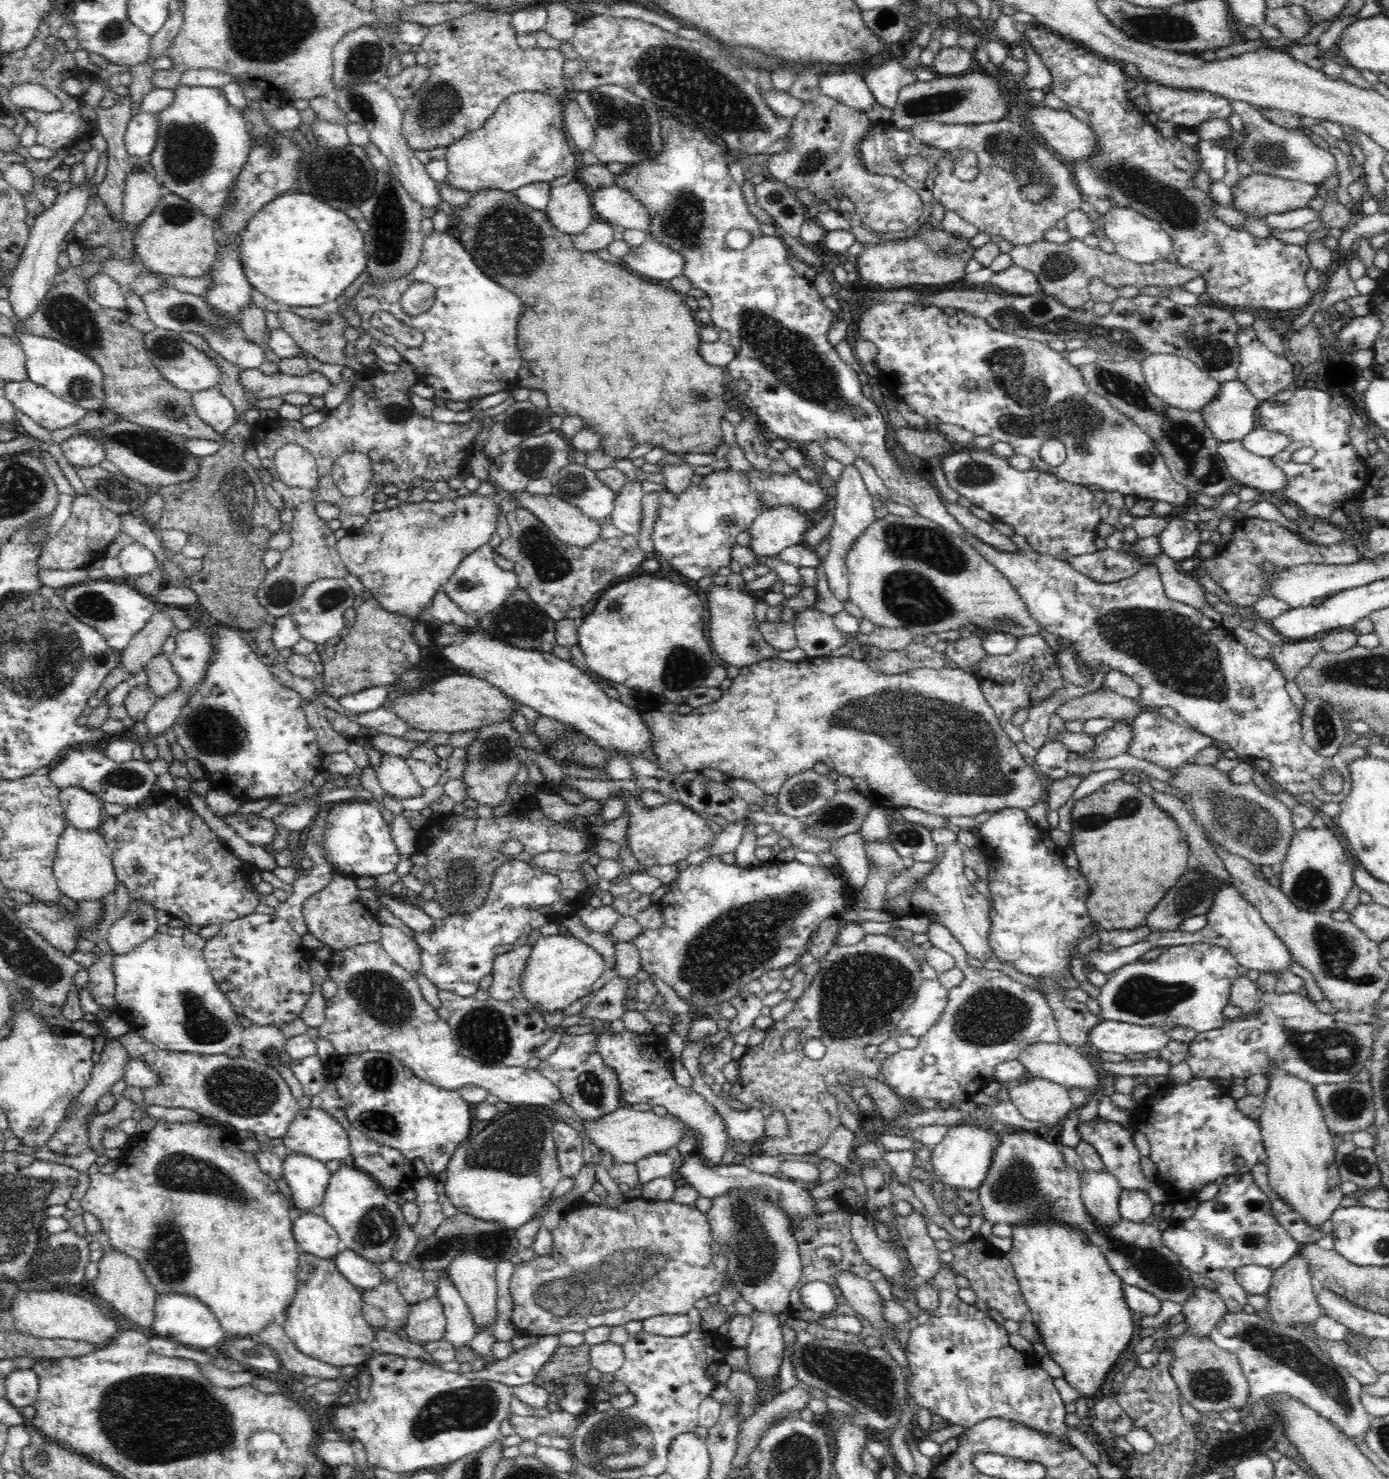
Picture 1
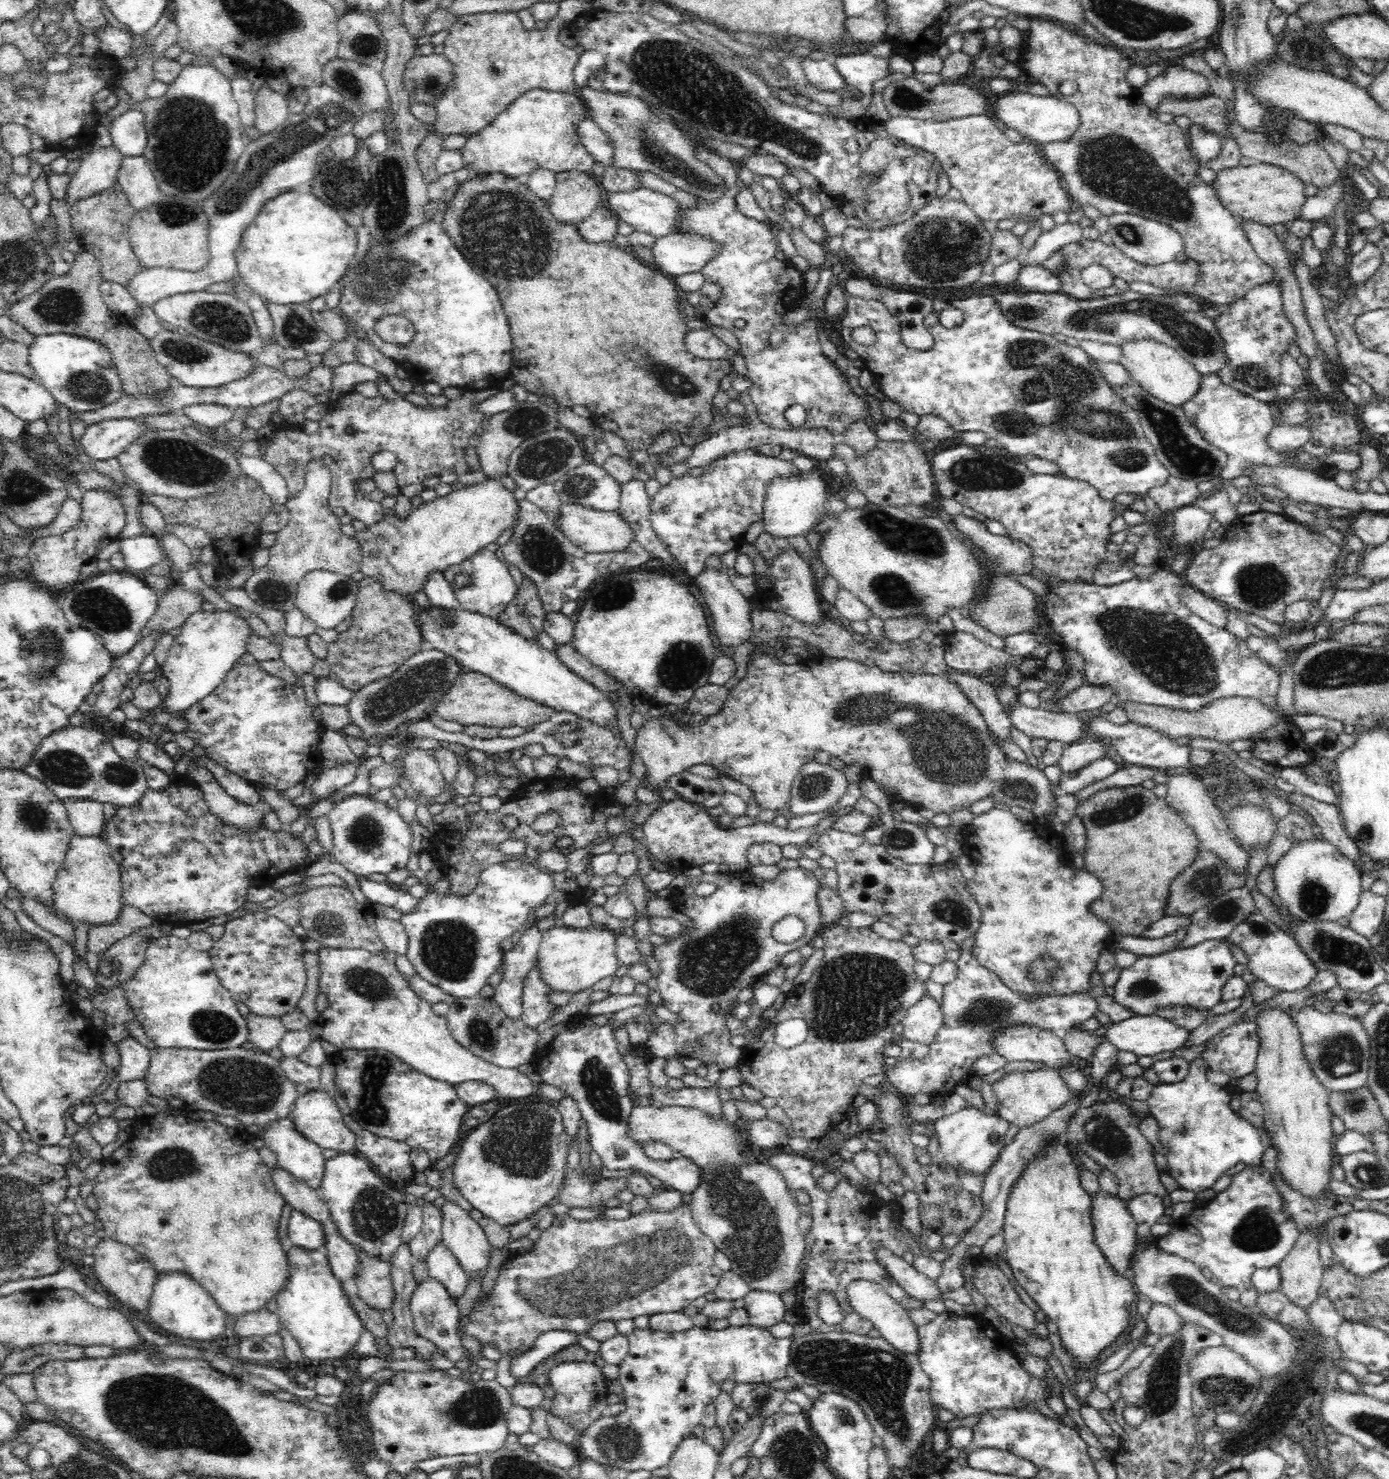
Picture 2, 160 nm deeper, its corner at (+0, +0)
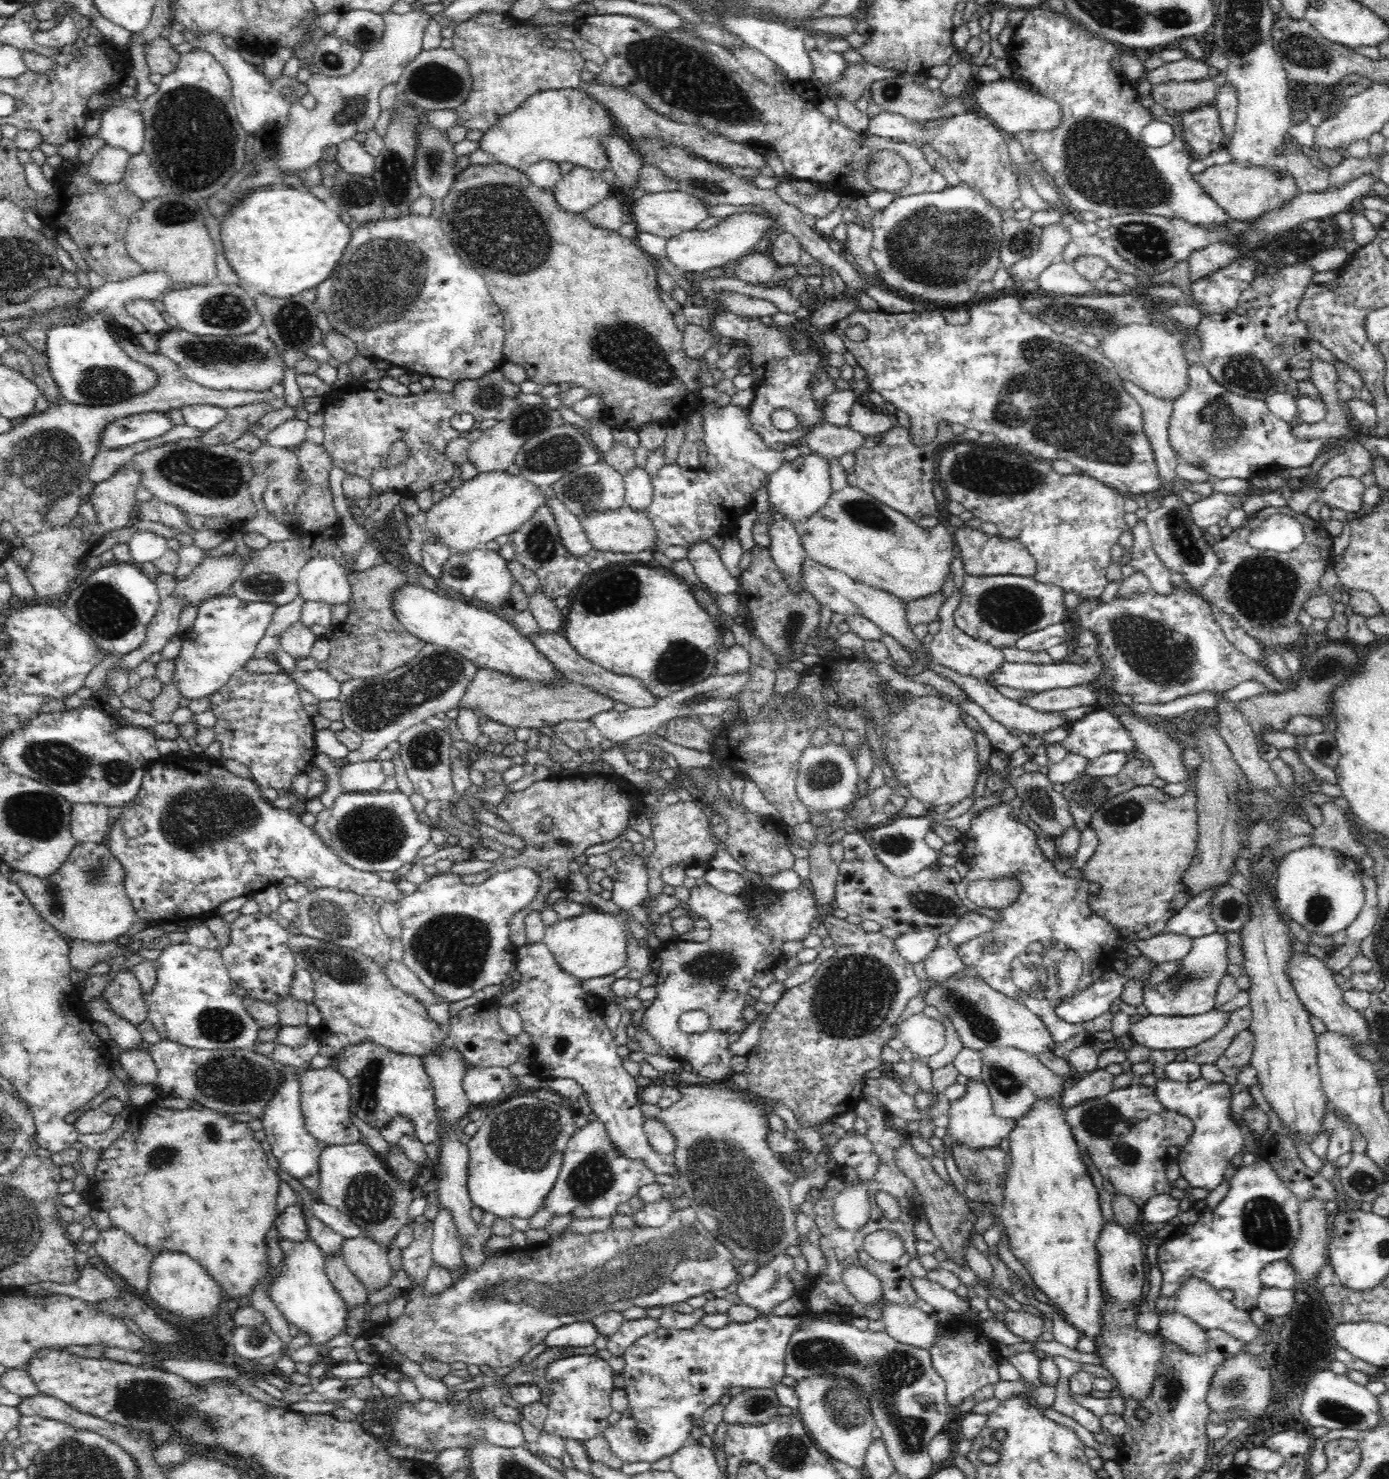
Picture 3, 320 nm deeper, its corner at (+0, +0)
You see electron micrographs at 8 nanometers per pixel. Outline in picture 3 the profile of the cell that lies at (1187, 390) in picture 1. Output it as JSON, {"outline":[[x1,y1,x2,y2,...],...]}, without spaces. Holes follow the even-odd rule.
{"outline":[[1127,324,1105,334,1099,349,1115,365,1122,379,1130,380,1161,400,1175,401,1188,390,1190,358,1177,335,1148,324]]}

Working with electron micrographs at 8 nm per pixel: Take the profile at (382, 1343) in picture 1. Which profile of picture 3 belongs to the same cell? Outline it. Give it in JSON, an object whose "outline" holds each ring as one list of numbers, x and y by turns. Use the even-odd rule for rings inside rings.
{"outline":[[340,1255,326,1256,325,1271,349,1308,364,1304,369,1290,350,1272]]}

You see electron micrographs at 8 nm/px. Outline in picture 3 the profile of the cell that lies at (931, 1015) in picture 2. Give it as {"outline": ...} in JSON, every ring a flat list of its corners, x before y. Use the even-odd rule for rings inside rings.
{"outline":[[919,1013,902,1021,898,1025,896,1036,913,1054,934,1056,946,1044,944,1030,940,1021]]}

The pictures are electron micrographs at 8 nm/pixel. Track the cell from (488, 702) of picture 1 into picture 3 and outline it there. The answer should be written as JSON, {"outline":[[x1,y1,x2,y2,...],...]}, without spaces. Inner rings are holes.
{"outline":[[479,669,472,682,468,682,468,688,456,704,456,710,474,709,480,713,480,717,488,717,502,725,534,730,564,720,591,720,600,711,612,710,616,703,612,698,596,693,592,687,571,681,566,675,563,676,563,685,548,688,548,685,516,680,516,677,497,673,496,670]]}

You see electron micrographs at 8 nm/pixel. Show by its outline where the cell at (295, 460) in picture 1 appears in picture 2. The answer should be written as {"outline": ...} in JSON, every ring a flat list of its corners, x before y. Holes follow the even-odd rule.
{"outline":[[311,461,306,471,304,488,288,500,291,516,288,525,277,533,274,546,269,548,268,563,244,581,244,590,254,602,276,610,296,607,298,583,313,570,324,569,349,578,360,571,360,545,354,537,342,532,340,518,329,510,332,480,329,467,324,462]]}

